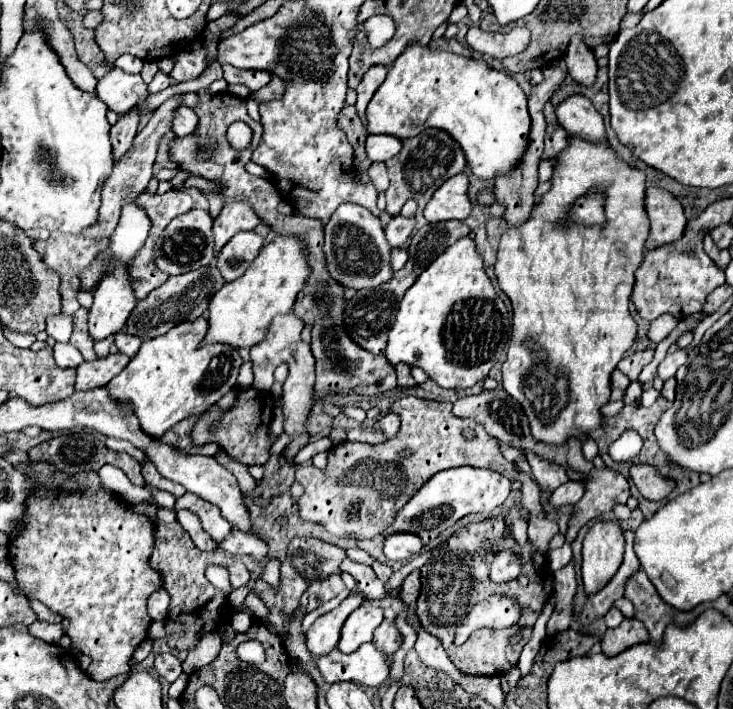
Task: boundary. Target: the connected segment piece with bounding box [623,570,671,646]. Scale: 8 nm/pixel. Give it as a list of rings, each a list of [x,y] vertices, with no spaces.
[[[637,570],[631,578],[627,578],[623,596],[633,602],[635,606],[633,618],[641,620],[647,626],[651,642],[655,646],[661,646],[663,632],[667,624],[671,624],[671,606],[659,598],[655,586],[651,584],[651,580],[643,570]]]

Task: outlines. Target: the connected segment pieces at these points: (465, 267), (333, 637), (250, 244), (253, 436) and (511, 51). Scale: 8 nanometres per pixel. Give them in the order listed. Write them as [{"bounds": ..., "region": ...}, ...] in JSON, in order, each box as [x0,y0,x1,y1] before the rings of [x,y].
[{"bounds":[385,236,509,390],"region":[[[465,236],[433,260],[405,292],[389,332],[385,358],[391,366],[403,362],[423,368],[441,388],[463,390],[487,378],[509,334],[509,312],[483,270],[475,242]]]},{"bounds":[305,590,363,658],"region":[[[355,590],[355,594],[349,596],[347,600],[343,600],[335,610],[319,616],[319,620],[315,620],[311,624],[311,628],[307,630],[305,644],[313,658],[325,656],[325,652],[331,652],[337,646],[343,622],[355,608],[361,606],[361,602],[363,602],[363,594],[359,590]]]},{"bounds":[217,232,263,282],"region":[[[239,232],[217,256],[217,268],[221,276],[231,282],[239,278],[249,264],[255,260],[259,250],[263,248],[263,238],[255,232]]]},{"bounds":[192,388,275,464],"region":[[[237,388],[237,400],[229,410],[221,410],[217,404],[203,412],[192,430],[193,444],[215,443],[229,456],[237,458],[241,464],[265,464],[269,460],[269,448],[275,442],[269,424],[273,418],[273,394],[249,388]]]},{"bounds":[467,26,531,60],"region":[[[471,26],[467,32],[467,44],[473,50],[499,60],[523,52],[523,48],[527,48],[529,44],[529,38],[531,34],[527,32],[527,28],[513,28],[511,32],[501,34],[501,32],[485,32],[477,26]]]}]

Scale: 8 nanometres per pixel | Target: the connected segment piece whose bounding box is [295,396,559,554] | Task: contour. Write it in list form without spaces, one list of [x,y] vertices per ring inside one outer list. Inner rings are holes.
[[[405,396],[391,406],[391,412],[399,414],[401,428],[397,438],[383,446],[353,444],[343,442],[333,448],[329,456],[327,470],[321,472],[315,466],[297,466],[297,482],[303,486],[303,496],[297,500],[297,514],[301,520],[325,526],[327,532],[343,538],[373,538],[391,526],[395,512],[407,504],[407,500],[419,490],[433,474],[457,468],[473,466],[487,468],[503,474],[505,478],[521,482],[521,506],[529,510],[529,542],[547,554],[549,540],[559,532],[557,522],[547,520],[540,504],[540,489],[536,482],[521,472],[514,463],[507,462],[499,450],[495,438],[487,436],[485,428],[467,418],[457,418],[451,412],[449,402],[421,400],[415,396]],[[463,428],[473,428],[477,432],[475,440],[465,440],[461,436]],[[401,450],[413,450],[411,458],[401,458]],[[373,480],[373,484],[369,484]],[[533,496],[533,498],[527,498]],[[531,500],[531,502],[527,502]]]

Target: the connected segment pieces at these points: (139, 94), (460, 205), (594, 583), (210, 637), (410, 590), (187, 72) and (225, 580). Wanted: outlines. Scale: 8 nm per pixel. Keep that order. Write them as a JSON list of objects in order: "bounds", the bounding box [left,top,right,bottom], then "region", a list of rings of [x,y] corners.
[{"bounds":[95,68,147,114],"region":[[[111,68],[103,78],[97,80],[95,96],[107,104],[107,110],[125,114],[135,104],[145,102],[147,84],[139,74],[127,74],[121,68]]]},{"bounds":[423,172,471,222],"region":[[[465,172],[449,178],[427,202],[423,216],[427,222],[445,222],[445,220],[465,220],[471,214],[471,202],[467,196],[469,178]]]},{"bounds":[583,522,625,594],"region":[[[595,522],[583,538],[583,584],[585,594],[601,590],[619,570],[625,552],[621,522]]]},{"bounds":[182,631,222,675],"region":[[[218,631],[203,636],[199,644],[188,652],[182,664],[183,671],[191,675],[195,670],[210,664],[219,654],[222,640]]]},{"bounds":[399,570,421,606],"region":[[[415,570],[403,580],[403,584],[399,588],[399,600],[407,606],[413,606],[419,596],[419,588],[421,588],[421,580],[419,580],[419,572]]]},{"bounds":[171,46,209,82],"region":[[[201,46],[199,50],[185,50],[177,56],[171,78],[175,82],[193,80],[207,68],[207,62],[209,62],[209,52],[207,52],[205,46]]]},{"bounds":[207,566,231,596],"region":[[[211,566],[211,568],[207,568],[207,578],[209,578],[209,582],[215,586],[215,588],[219,588],[221,592],[225,592],[227,596],[231,594],[231,584],[229,584],[229,572],[225,570],[225,568],[219,568],[219,566]]]}]

